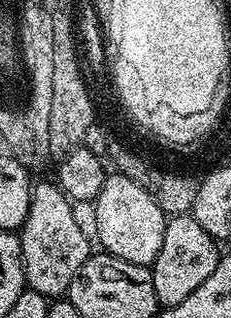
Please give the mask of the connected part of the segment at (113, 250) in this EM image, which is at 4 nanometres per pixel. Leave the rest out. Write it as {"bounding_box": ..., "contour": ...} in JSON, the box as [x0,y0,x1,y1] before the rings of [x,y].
{"bounding_box":[93,174,168,265],"contour":[[[108,174],[101,186],[101,194],[93,201],[95,208],[95,232],[99,235],[99,244],[108,256],[125,258],[125,262],[150,265],[157,258],[157,250],[161,250],[161,238],[165,238],[165,226],[168,217],[161,204],[155,201],[141,185],[122,174]]]}

